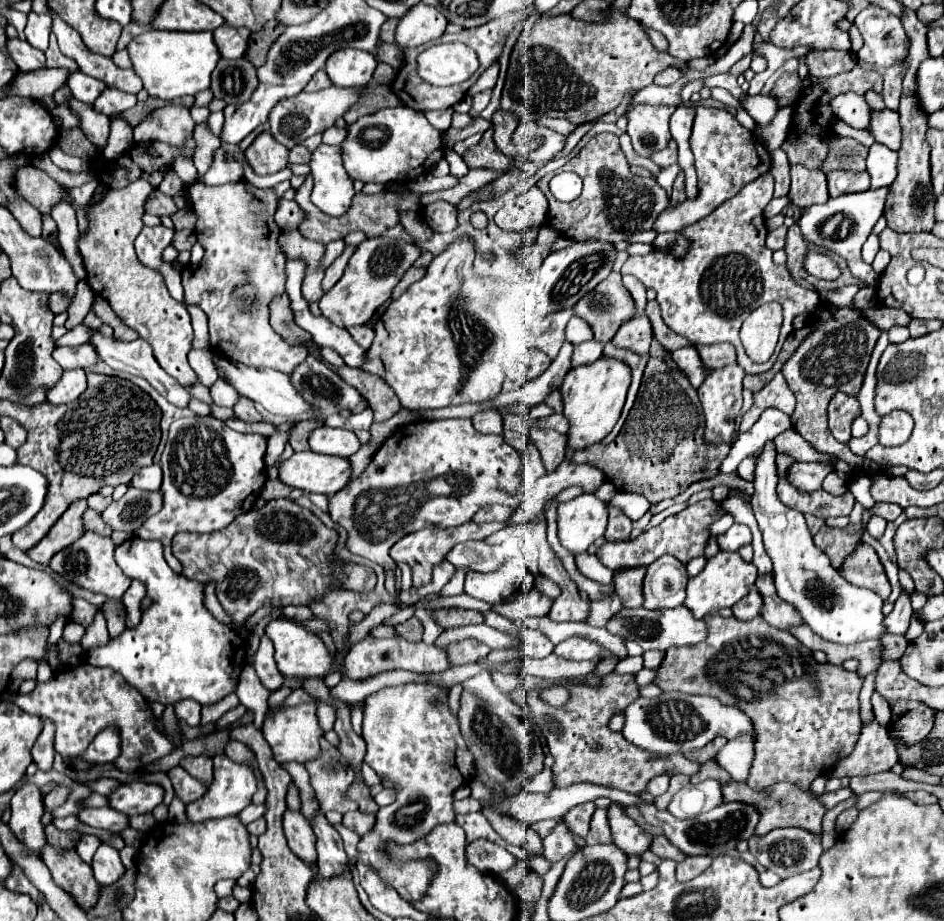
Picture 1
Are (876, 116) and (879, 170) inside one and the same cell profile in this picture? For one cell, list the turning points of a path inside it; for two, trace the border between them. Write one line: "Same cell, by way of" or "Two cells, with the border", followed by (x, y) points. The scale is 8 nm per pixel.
Two cells, with the border (876, 142), (886, 145), (889, 149), (898, 151)

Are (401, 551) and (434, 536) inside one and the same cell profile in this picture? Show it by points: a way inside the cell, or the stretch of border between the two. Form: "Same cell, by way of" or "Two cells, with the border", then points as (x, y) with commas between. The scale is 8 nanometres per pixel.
Same cell, by way of (407, 552), (414, 545)

